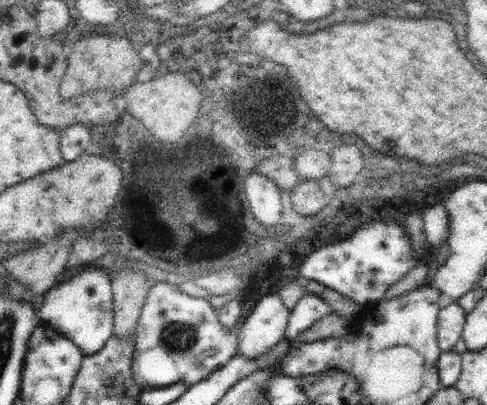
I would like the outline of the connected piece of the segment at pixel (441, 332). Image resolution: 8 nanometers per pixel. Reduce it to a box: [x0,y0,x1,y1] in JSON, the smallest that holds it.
[437,301,465,353]

